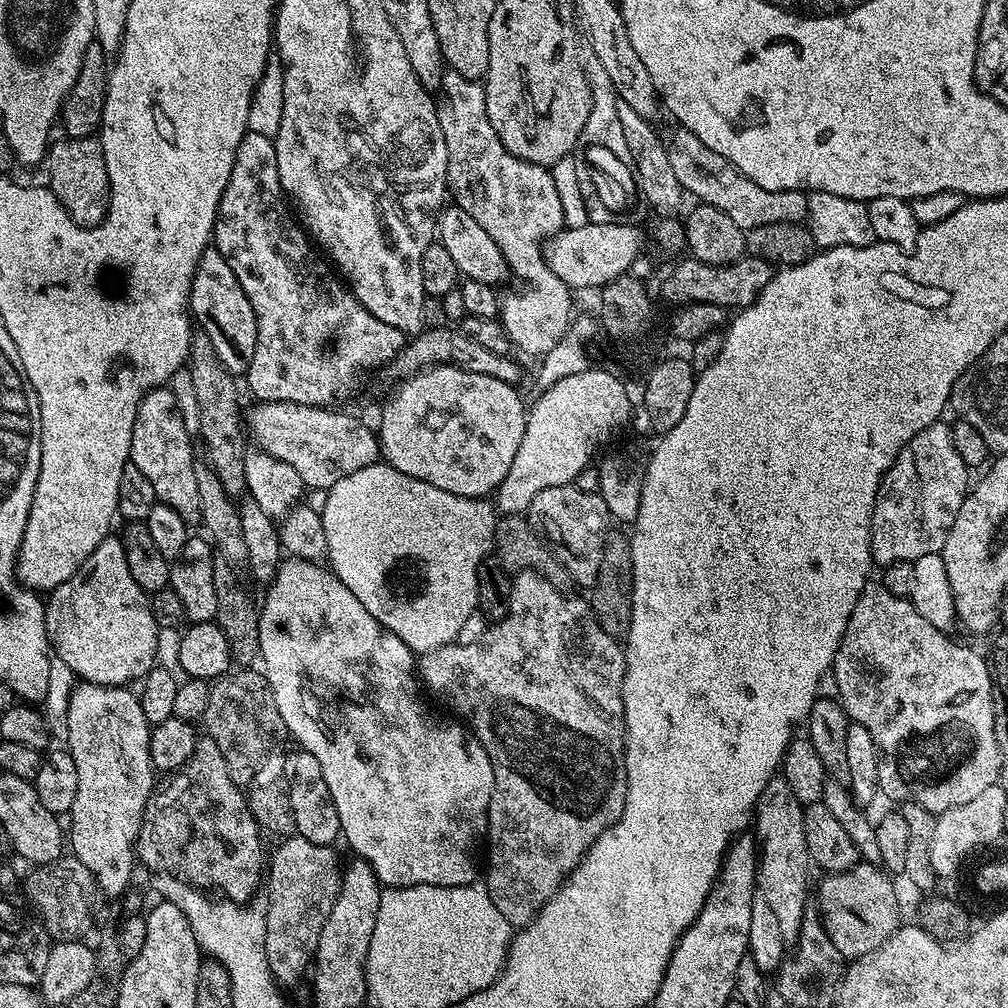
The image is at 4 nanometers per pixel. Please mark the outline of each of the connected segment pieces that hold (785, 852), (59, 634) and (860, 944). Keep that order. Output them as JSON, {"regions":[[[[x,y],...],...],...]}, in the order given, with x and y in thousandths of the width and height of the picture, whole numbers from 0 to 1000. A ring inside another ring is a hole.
{"regions":[[[[777,770],[766,771],[753,790],[748,803],[748,822],[754,836],[752,845],[751,884],[764,898],[773,915],[779,938],[789,938],[802,900],[802,861],[806,856],[800,843],[800,827],[796,818],[798,799],[789,791]]],[[[118,531],[104,532],[79,564],[47,591],[44,620],[48,637],[54,650],[69,661],[72,672],[88,679],[127,681],[130,675],[142,676],[156,658],[157,622],[150,608],[149,591],[129,570]]],[[[850,855],[843,863],[827,865],[816,871],[812,905],[819,927],[823,927],[823,935],[827,935],[831,946],[838,953],[862,948],[894,920],[893,893],[889,890],[888,879],[881,874],[883,869],[880,864],[868,857]]]]}

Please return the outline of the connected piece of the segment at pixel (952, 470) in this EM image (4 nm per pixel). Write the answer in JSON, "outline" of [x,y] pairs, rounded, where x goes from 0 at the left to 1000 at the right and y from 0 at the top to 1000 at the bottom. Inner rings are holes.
{"outline":[[[937,419],[919,423],[891,450],[889,457],[883,462],[878,472],[873,474],[873,485],[865,507],[865,555],[870,561],[893,560],[896,556],[906,558],[919,550],[936,549],[937,539],[942,530],[942,522],[946,522],[946,514],[950,514],[950,506],[954,506],[954,498],[960,493],[962,465],[950,450],[946,442],[944,426]]]}

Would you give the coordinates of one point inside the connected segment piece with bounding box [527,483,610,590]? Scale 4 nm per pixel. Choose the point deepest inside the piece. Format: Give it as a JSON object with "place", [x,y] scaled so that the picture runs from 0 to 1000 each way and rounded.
{"place":[574,515]}

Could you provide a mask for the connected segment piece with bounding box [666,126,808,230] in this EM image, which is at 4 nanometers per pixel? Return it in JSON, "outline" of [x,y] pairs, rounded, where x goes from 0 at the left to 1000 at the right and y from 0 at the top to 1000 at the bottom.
{"outline":[[[668,126],[668,131],[662,133],[661,142],[664,151],[665,162],[669,167],[670,176],[676,183],[678,189],[685,195],[691,194],[689,197],[696,202],[712,204],[716,212],[730,221],[733,226],[743,227],[748,224],[764,224],[764,220],[788,220],[798,222],[802,216],[802,195],[794,188],[760,188],[760,185],[752,185],[752,181],[745,179],[740,173],[731,169],[724,160],[716,157],[716,153],[708,153],[704,145],[700,145],[684,127]]]}

